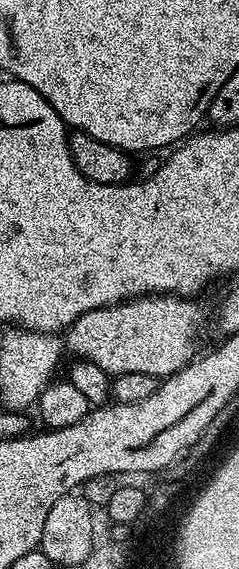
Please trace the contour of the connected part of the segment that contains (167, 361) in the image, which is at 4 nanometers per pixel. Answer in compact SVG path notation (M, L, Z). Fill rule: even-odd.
M145 296L129 298L113 306L94 308L78 320L74 320L66 331L66 350L77 359L98 364L110 376L126 372L146 372L157 380L169 378L192 361L196 350L196 337L204 326L204 310L188 296Z

